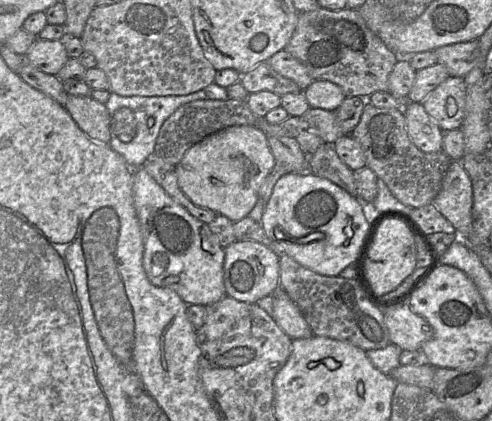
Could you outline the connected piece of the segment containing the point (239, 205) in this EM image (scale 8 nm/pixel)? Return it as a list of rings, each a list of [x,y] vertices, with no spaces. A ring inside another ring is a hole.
[[[237,125],[191,146],[175,168],[181,191],[195,205],[237,222],[247,217],[259,200],[261,186],[275,164],[266,135],[257,127]]]

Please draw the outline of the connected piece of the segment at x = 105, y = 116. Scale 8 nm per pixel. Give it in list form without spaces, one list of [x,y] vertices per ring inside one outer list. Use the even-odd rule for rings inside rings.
[[[68,94],[64,108],[90,139],[109,145],[111,124],[110,115],[105,104],[89,96]]]

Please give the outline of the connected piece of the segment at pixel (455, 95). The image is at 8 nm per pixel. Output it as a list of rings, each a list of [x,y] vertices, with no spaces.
[[[448,77],[421,102],[440,129],[459,129],[465,118],[466,84],[462,77]]]

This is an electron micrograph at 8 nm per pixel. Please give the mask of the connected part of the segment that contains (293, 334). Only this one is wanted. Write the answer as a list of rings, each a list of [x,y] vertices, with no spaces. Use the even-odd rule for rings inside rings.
[[[278,287],[273,294],[272,318],[291,339],[310,338],[314,334],[297,305]]]

